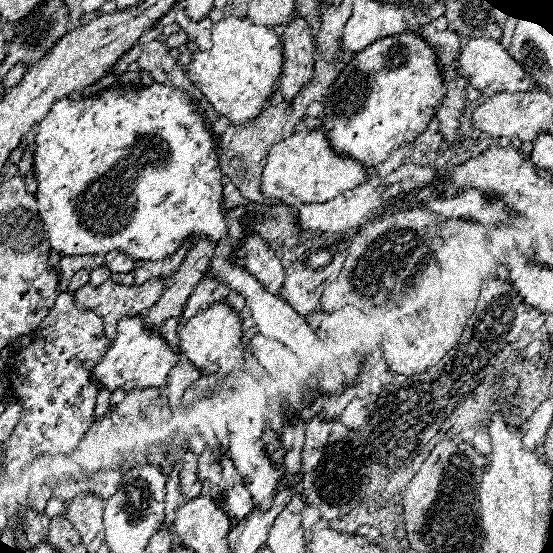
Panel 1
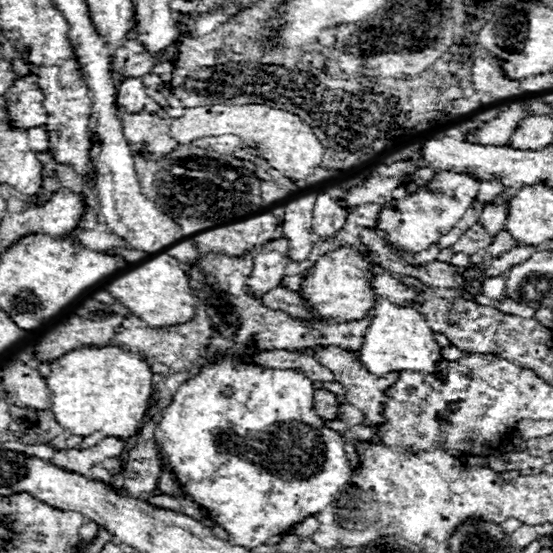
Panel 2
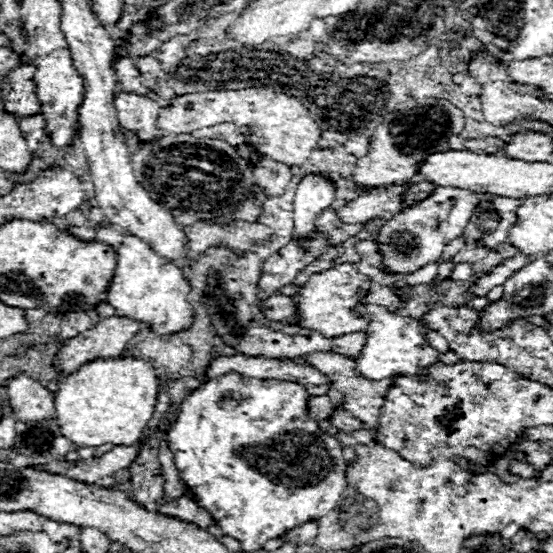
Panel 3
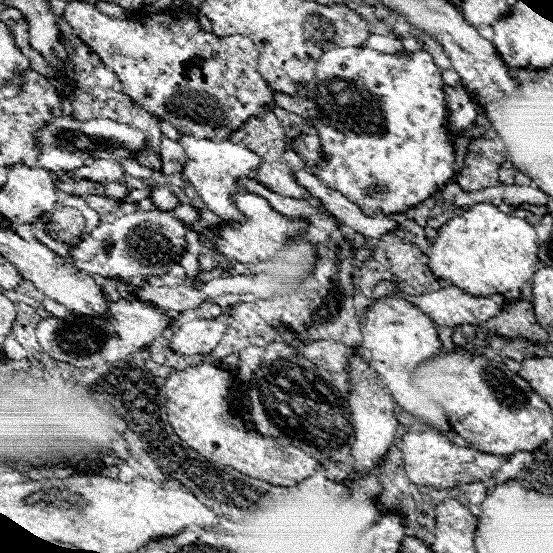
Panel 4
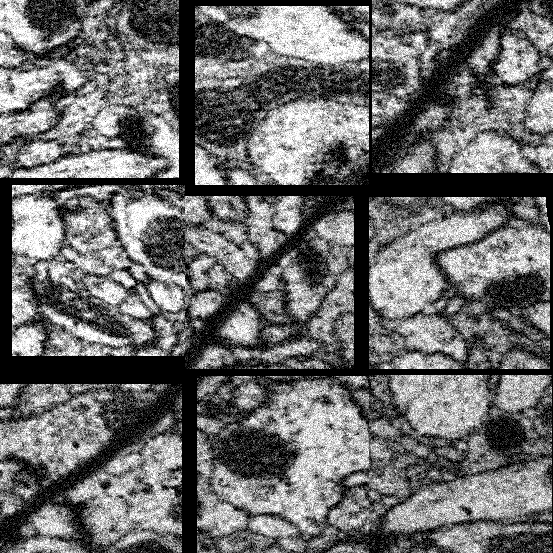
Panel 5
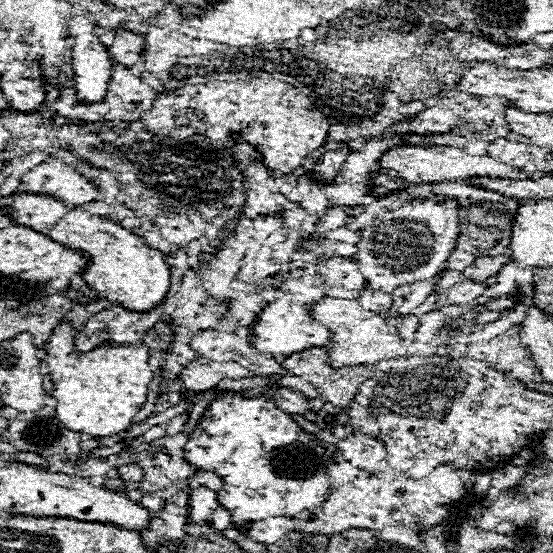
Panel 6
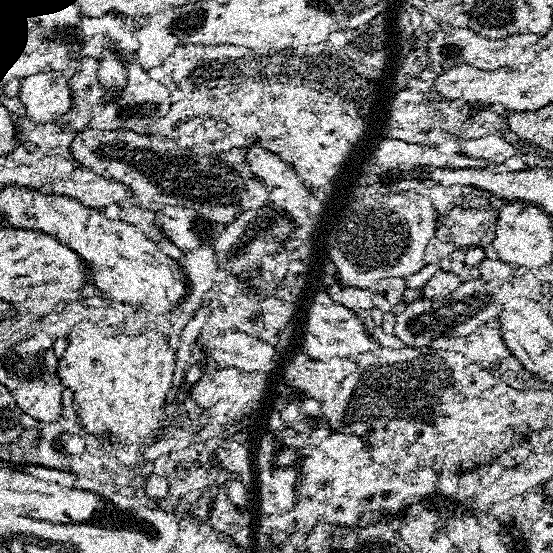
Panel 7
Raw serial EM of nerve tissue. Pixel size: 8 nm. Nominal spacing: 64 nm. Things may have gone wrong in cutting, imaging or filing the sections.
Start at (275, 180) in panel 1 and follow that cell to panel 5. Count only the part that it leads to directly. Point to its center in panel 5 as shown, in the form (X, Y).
(404, 278)

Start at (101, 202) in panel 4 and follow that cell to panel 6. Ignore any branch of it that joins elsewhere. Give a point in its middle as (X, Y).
(461, 257)

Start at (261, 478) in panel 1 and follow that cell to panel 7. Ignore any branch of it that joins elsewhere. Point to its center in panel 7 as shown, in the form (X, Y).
(381, 238)

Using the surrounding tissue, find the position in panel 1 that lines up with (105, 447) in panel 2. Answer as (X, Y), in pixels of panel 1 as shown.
(195, 45)

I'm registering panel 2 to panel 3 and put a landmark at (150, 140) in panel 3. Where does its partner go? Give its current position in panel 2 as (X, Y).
(155, 151)

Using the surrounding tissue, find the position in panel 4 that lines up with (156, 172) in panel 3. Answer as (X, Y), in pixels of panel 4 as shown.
(332, 426)

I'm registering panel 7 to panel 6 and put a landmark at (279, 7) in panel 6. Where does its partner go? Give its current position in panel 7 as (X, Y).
(300, 12)

